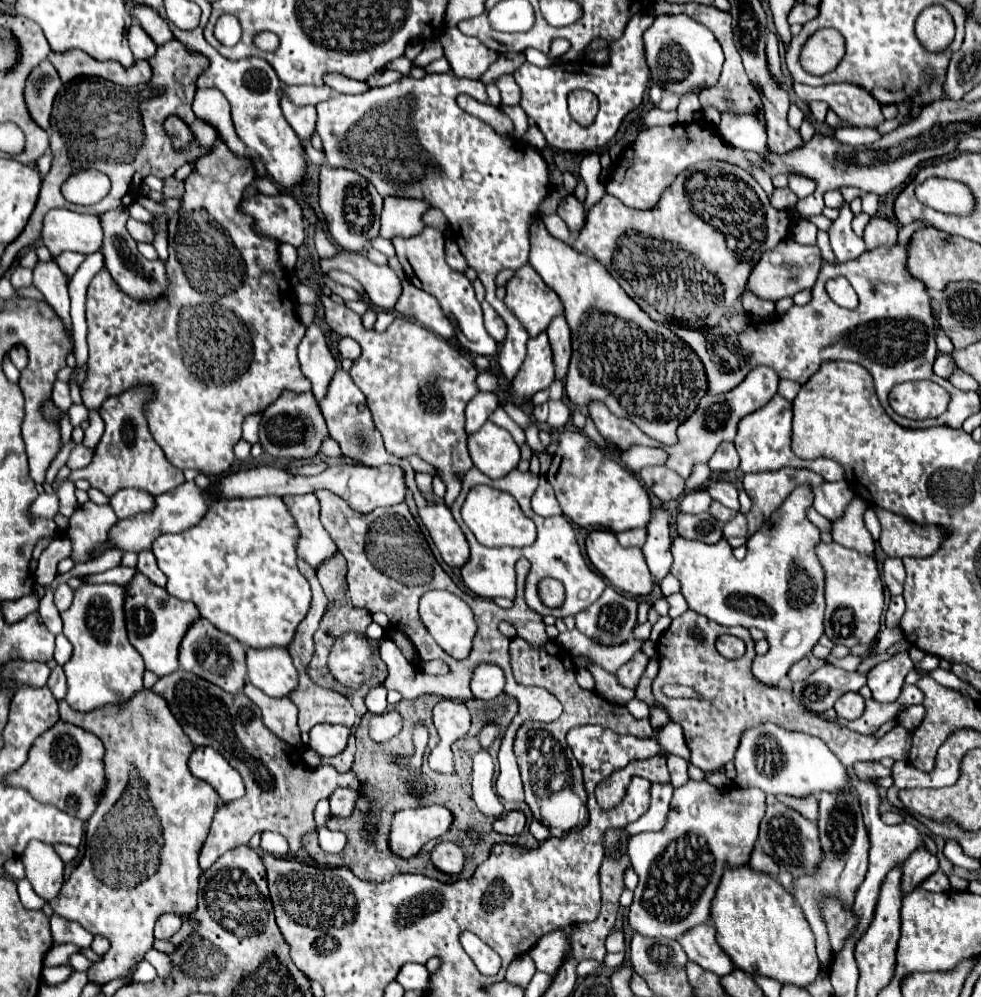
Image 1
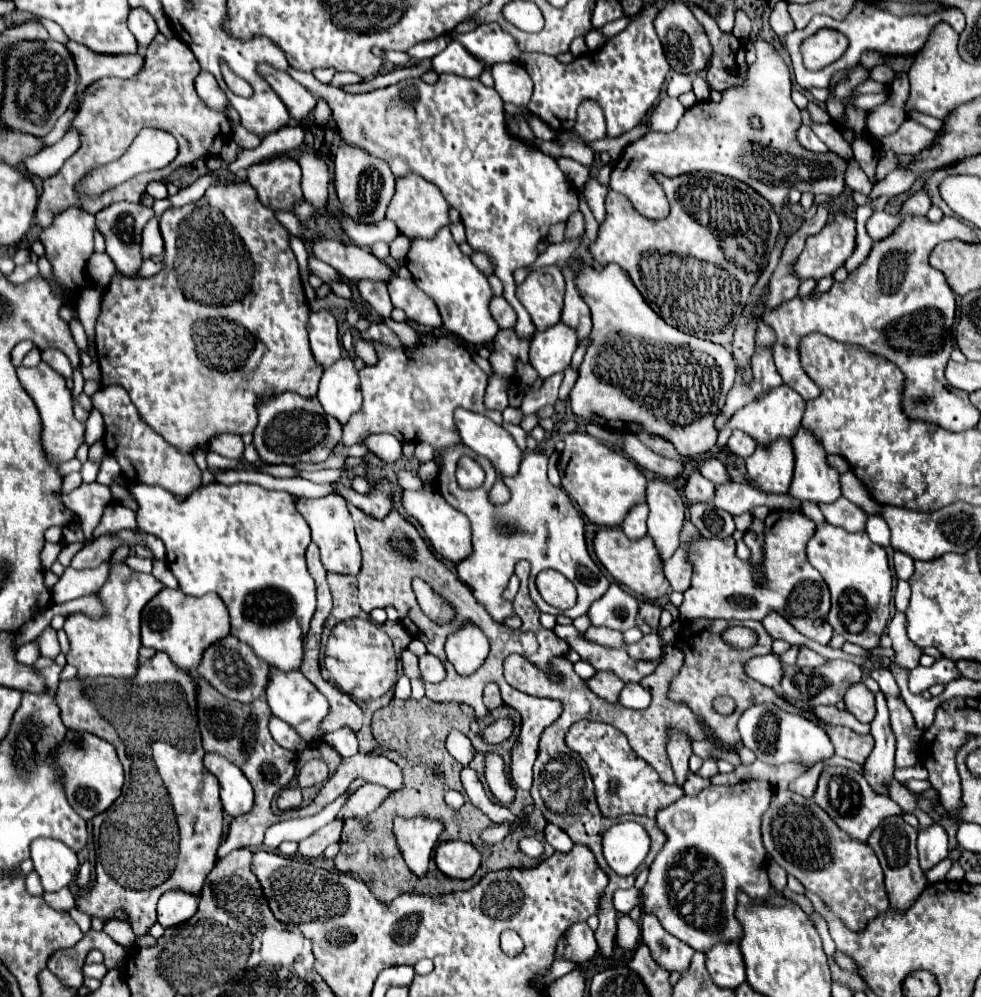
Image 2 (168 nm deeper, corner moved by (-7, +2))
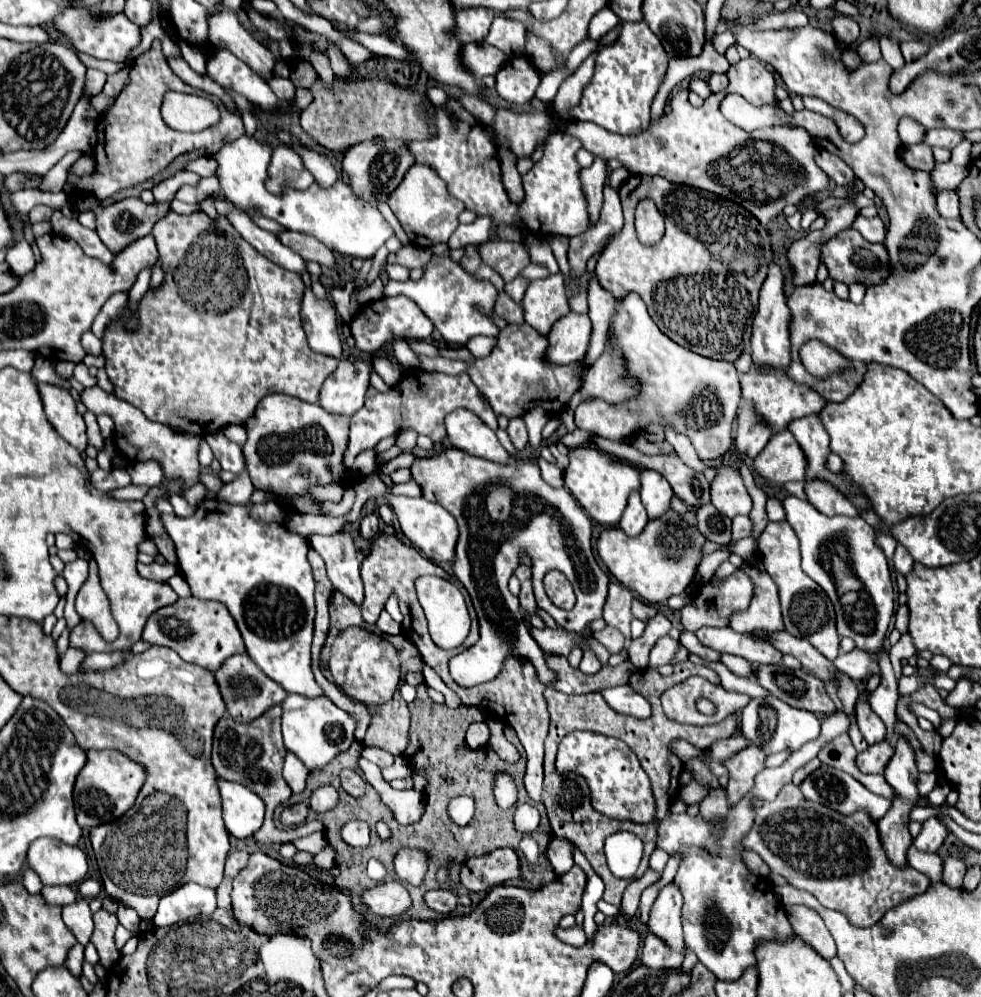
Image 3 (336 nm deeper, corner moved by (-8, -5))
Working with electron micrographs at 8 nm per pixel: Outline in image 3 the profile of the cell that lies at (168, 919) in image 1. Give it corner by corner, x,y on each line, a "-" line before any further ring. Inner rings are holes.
187,883
159,901
157,915
153,917
155,927
169,927
179,921
187,921
195,915
207,915
215,911
215,889

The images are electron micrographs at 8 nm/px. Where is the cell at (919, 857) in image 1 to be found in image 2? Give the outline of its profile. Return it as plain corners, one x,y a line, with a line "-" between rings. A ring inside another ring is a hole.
940,824
918,832
918,858
924,872
948,858
948,836

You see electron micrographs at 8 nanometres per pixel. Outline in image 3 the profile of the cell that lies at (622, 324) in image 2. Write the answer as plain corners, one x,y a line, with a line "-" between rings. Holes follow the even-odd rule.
629,293
621,303
617,303
611,325
615,345
623,351
629,373
641,383
641,395
623,405
609,405
603,399
581,403
575,409
577,427
591,435
621,441
637,435
637,431
647,423
667,421
693,441
693,447
703,461
723,457
733,445
733,421
741,401
739,375
733,363
707,359
673,343
659,331
655,321
649,317
643,299
635,293

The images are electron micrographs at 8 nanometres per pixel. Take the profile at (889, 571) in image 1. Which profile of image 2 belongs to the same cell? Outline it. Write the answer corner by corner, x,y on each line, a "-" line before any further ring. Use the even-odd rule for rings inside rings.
896,550
892,562
894,562
894,572
898,580
908,580
914,574
914,560
908,554
902,554

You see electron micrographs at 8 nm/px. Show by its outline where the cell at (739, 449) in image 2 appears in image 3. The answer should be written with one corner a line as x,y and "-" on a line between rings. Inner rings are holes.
751,401
743,403
743,407
739,411
735,433
737,433
735,447
745,459
755,459
763,451
767,441
771,439
771,431
767,431
767,427
763,427
763,423
759,423
759,415
755,415
755,411
751,411

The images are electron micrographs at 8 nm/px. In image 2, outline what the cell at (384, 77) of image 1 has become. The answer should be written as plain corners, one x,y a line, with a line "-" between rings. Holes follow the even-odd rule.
338,72
335,74
332,82
329,84
334,87
340,87
346,84
363,82
363,78
352,72

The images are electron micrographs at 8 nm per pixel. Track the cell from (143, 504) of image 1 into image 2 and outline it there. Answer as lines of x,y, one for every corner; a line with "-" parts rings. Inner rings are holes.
212,482
200,486
200,488
194,490
186,500
178,502
178,500
174,498
174,494
166,492
166,490
160,488
160,486
138,484
138,486
130,488
130,490
132,490
132,494
134,494
134,500
138,502
138,504
136,504
136,510
134,510
138,528
144,530
144,532
148,532
148,534
158,536
158,538
164,542
164,546
166,546
166,564
170,566
172,574
176,576
178,588
180,588
184,594
188,594
188,596
204,596
204,594
208,594
208,592
216,592
216,594
224,600
226,608
228,608
228,612
230,612
230,634
232,634
232,636
236,636
238,640
246,642
246,644
254,650
254,654
256,654
258,658
266,660
268,664
272,664
272,666
276,666
276,668
280,668
280,670
284,670
284,672
300,668
302,654
304,654
304,648
302,648
304,636
308,634
310,620
312,620
314,610
316,610
316,586
314,586
314,580
312,580
312,576
310,576
310,572
308,572
308,568
306,568
306,560
304,560
304,552
306,552
306,548
308,548
308,544
310,544
310,528
308,528
306,520
302,518
302,514
296,510
292,494
288,494
288,492
278,492
278,490
264,490
264,488
258,486
258,484
232,484
232,486
226,486
226,484
220,484
220,482

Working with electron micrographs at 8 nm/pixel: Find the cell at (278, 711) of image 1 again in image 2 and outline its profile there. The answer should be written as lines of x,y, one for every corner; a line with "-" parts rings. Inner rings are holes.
270,716
270,734
282,748
288,748
296,754
300,754
306,748
306,742
302,740
302,736
298,736
298,732
290,728
290,724
278,720
276,716

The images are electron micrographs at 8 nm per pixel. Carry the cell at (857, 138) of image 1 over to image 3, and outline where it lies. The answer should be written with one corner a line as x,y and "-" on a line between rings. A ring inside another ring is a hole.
929,129
925,135
925,143
929,147
943,147
943,149
953,149
963,139
965,139
965,133
955,129

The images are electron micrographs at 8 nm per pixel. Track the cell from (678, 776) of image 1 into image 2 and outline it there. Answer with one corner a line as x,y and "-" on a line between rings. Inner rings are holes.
688,772
688,776
686,776
686,782
684,782
684,792
686,794
696,794
698,790
702,790
702,788
706,788
710,784
710,780
706,780
706,778
702,778
702,776
698,776
698,774
694,774
694,772

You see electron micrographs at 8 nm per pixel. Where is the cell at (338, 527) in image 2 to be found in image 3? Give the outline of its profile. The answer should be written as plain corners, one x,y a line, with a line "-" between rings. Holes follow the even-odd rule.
341,531
333,537
311,535
309,545
327,563
327,575
337,591
347,595
355,605
363,603
363,583
359,577
359,561
355,543
349,533

